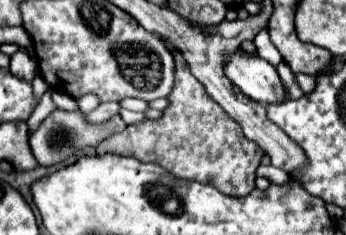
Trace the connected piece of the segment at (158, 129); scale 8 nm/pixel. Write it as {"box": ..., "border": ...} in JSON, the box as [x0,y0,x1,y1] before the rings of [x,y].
{"box":[96,49,264,195],"border":[[[174,49],[172,55],[176,59],[176,79],[174,89],[168,95],[170,107],[164,109],[164,115],[158,121],[128,125],[128,129],[104,139],[96,149],[136,157],[144,163],[158,163],[178,179],[208,183],[226,195],[248,195],[254,189],[256,167],[260,165],[264,151],[254,145],[254,141],[248,141],[240,125],[236,125],[236,121],[232,121],[212,97],[208,97],[200,81],[192,77],[184,57]]]}

